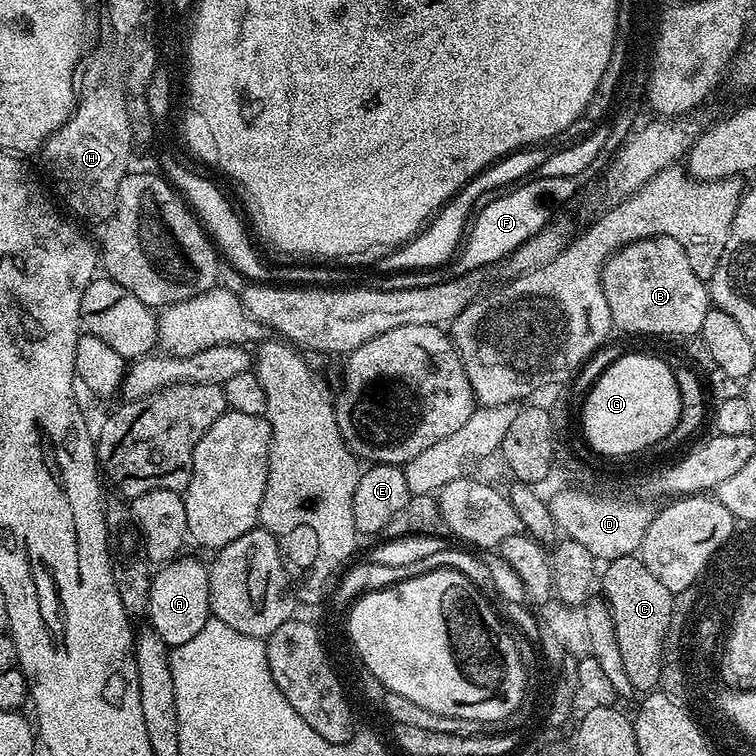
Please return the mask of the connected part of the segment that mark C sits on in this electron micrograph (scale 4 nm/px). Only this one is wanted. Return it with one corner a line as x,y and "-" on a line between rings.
639,555
623,556
607,561
602,572
604,592
602,599
608,604
614,618
614,634
618,634
618,651
622,653
622,670
630,677
635,691
640,694
658,688
660,641
665,625
670,621
673,593
640,561

